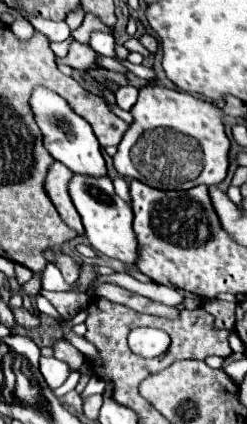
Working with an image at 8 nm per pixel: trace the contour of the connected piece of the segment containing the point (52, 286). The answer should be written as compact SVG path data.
M48 263L42 271L42 287L48 291L74 291L73 284L64 281L59 269L54 263Z

